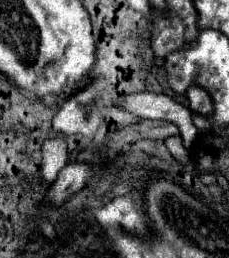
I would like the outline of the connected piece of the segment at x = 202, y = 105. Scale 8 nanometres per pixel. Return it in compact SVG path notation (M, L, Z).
M190 87L186 93L186 97L189 102L189 108L193 113L206 116L206 114L213 111L213 101L208 92L201 87Z

